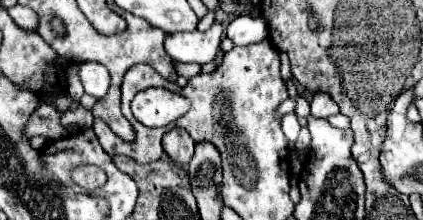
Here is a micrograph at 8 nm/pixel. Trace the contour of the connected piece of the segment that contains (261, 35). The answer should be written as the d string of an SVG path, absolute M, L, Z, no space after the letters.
M236 16L226 28L226 36L236 46L262 42L268 36L268 22L262 20L262 16Z

